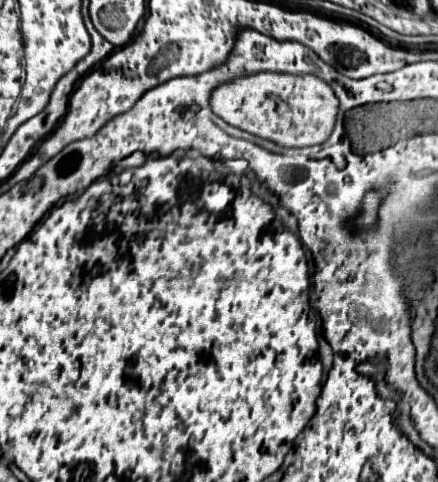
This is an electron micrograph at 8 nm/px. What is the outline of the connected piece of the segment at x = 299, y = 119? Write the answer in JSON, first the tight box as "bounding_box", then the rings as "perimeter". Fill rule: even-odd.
{"bounding_box":[209,72,339,146],"perimeter":[[[257,72],[219,84],[211,90],[209,104],[211,110],[227,124],[281,146],[313,146],[325,142],[333,132],[339,112],[339,100],[333,88],[319,76],[295,76],[283,72]]]}

